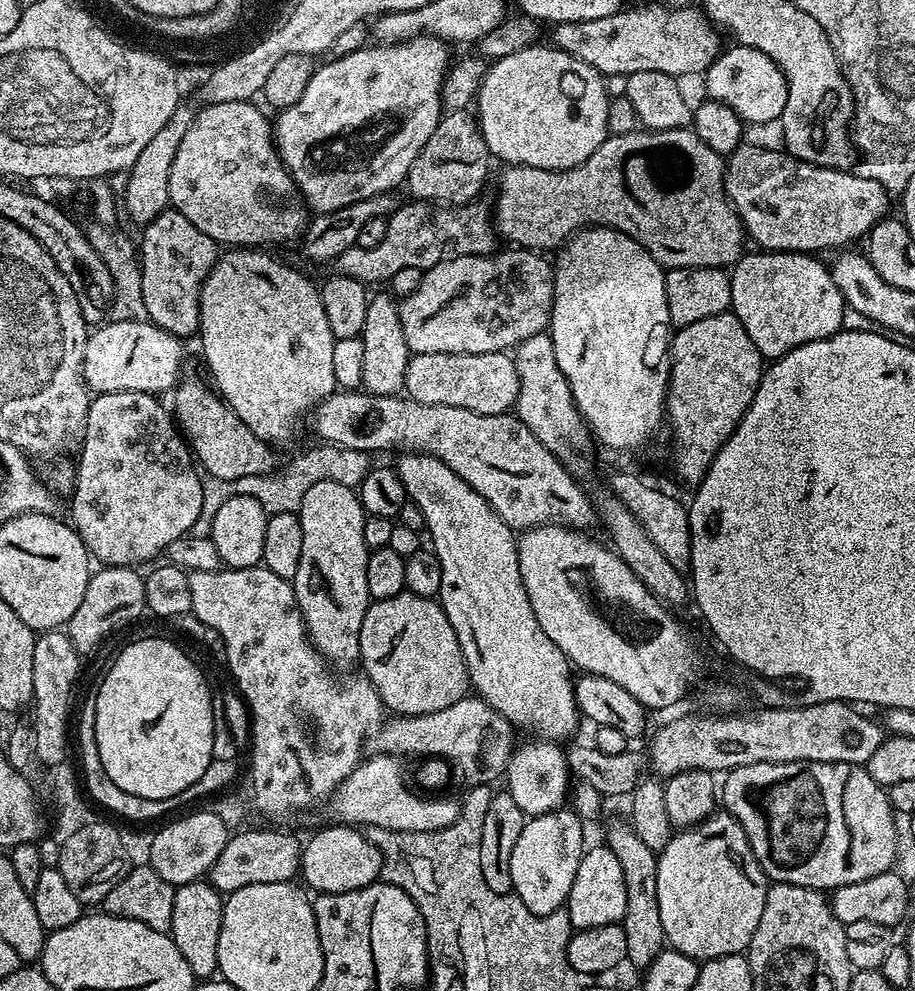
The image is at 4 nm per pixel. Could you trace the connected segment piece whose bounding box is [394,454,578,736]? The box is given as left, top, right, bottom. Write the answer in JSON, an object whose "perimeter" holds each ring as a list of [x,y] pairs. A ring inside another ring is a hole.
{"perimeter":[[[404,454],[394,464],[400,475],[408,500],[422,510],[426,536],[432,539],[430,548],[441,564],[441,590],[438,595],[454,634],[458,634],[458,646],[462,646],[464,661],[468,667],[468,679],[475,695],[485,700],[498,714],[505,716],[517,729],[529,728],[540,736],[568,736],[576,728],[578,709],[574,669],[568,659],[546,638],[546,630],[538,626],[534,618],[534,606],[526,594],[522,574],[518,566],[518,536],[479,494],[450,466],[438,458],[425,454]]]}

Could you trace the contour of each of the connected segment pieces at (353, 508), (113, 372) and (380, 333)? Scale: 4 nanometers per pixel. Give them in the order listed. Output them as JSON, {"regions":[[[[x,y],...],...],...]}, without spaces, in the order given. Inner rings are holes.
{"regions":[[[[319,480],[306,490],[298,515],[302,522],[302,559],[298,561],[298,574],[294,574],[290,583],[313,646],[333,669],[348,668],[360,659],[362,618],[366,618],[370,603],[366,590],[366,562],[370,549],[362,538],[366,513],[360,505],[357,489],[342,486],[342,482]]],[[[147,318],[140,320],[116,320],[105,322],[89,335],[84,355],[84,381],[93,393],[101,392],[160,392],[171,393],[177,387],[180,367],[184,364],[184,348],[181,337],[162,330]]],[[[387,291],[384,292],[378,293],[377,296],[375,293],[369,299],[366,306],[366,322],[362,322],[359,335],[364,352],[362,388],[374,396],[398,396],[404,392],[410,353],[406,346],[406,334],[402,332],[402,318],[397,297]]]]}

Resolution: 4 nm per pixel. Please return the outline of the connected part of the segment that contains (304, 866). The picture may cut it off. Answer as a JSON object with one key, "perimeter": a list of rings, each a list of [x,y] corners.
{"perimeter":[[[335,822],[329,823],[329,825],[329,828],[318,829],[308,841],[306,839],[303,841],[299,870],[302,880],[304,876],[305,882],[303,881],[303,883],[309,889],[312,887],[313,893],[316,894],[321,892],[326,894],[346,894],[350,890],[358,890],[377,883],[381,879],[380,871],[384,865],[384,854],[380,850],[379,843],[372,841],[371,844],[363,836],[365,833],[359,827],[350,824],[337,824]]]}

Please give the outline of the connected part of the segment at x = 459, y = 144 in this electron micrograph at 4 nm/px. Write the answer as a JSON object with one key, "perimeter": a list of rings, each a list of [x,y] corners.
{"perimeter":[[[471,111],[449,112],[441,115],[438,126],[426,146],[418,150],[414,166],[410,166],[406,188],[413,192],[420,202],[431,202],[436,206],[459,206],[473,203],[488,176],[490,153]]]}

